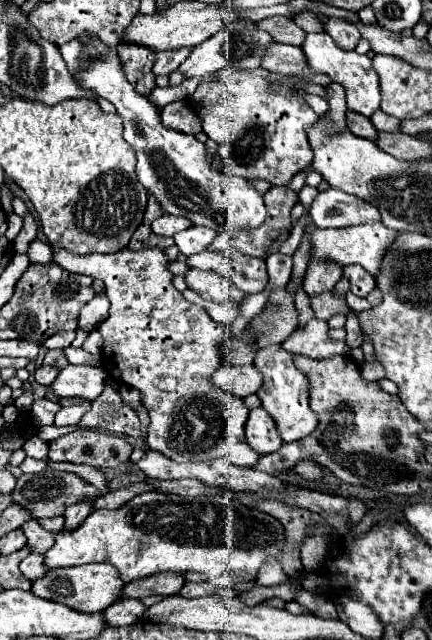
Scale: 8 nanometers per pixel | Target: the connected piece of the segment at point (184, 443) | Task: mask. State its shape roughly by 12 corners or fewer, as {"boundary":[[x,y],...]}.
{"boundary":[[160,249],[54,263],[102,279],[102,367],[172,461],[252,467],[248,407],[210,377],[226,329]]}

